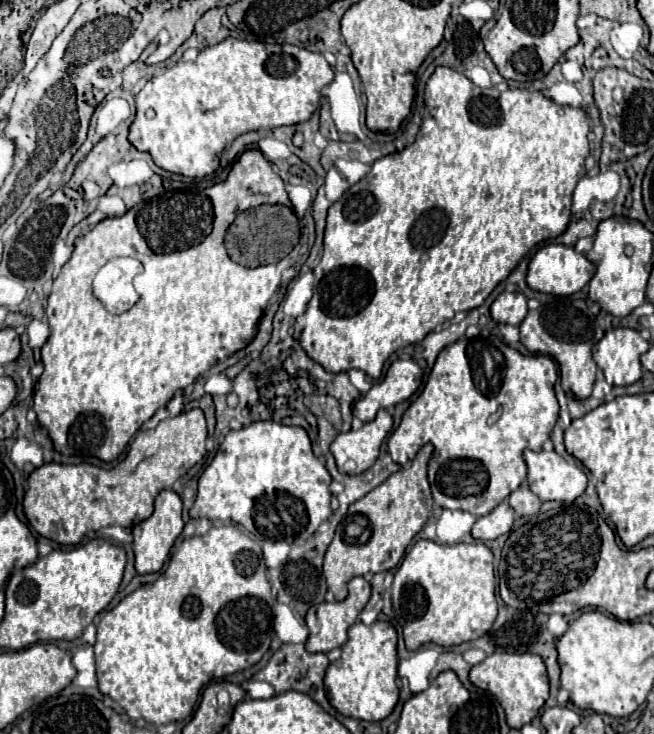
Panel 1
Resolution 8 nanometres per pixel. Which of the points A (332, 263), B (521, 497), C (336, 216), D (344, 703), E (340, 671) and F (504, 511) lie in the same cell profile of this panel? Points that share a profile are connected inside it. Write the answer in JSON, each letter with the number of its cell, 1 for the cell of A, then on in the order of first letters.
{"A":1,"B":2,"C":1,"D":3,"E":3,"F":4}

